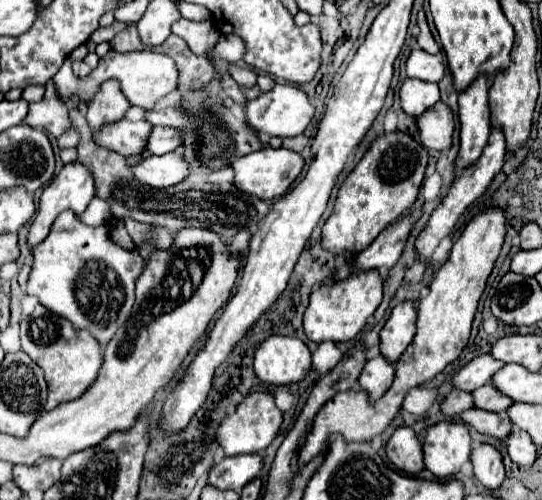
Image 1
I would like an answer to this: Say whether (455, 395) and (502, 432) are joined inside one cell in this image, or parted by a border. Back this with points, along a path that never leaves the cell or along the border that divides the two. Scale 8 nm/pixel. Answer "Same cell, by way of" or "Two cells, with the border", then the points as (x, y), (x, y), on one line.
Two cells, with the border (458, 418), (458, 416), (462, 414), (462, 412), (468, 411), (470, 410), (470, 408), (475, 407)

